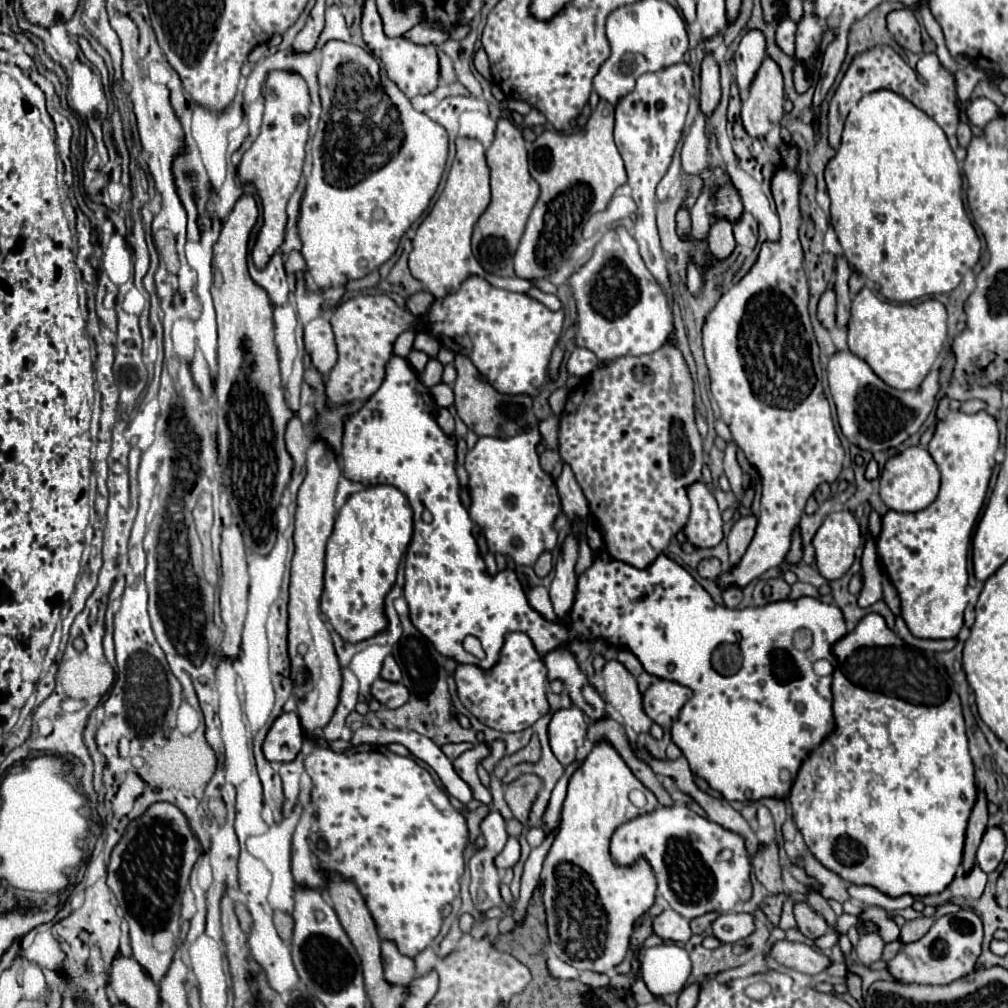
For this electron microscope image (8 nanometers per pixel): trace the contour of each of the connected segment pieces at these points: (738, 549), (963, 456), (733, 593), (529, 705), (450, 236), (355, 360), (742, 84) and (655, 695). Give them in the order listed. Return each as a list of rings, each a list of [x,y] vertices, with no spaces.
[[[744,517],[738,519],[728,535],[728,551],[730,551],[730,569],[738,565],[738,561],[742,559],[746,547],[750,545],[752,537],[754,537],[754,529],[756,529],[756,517]]]
[[[946,399],[940,401],[936,417],[938,417],[938,427],[928,445],[928,451],[942,473],[940,493],[922,511],[916,511],[916,513],[888,511],[882,517],[882,529],[880,529],[880,535],[876,537],[876,549],[878,549],[878,557],[884,573],[888,575],[888,579],[898,591],[902,619],[906,621],[910,633],[920,639],[954,639],[964,625],[966,605],[975,605],[982,590],[982,587],[979,588],[976,585],[972,587],[968,584],[966,563],[968,563],[970,535],[976,525],[978,513],[984,505],[988,483],[996,465],[994,453],[998,449],[998,425],[994,415],[990,415],[988,411],[978,411],[974,415],[950,411]]]
[[[728,585],[722,591],[722,597],[724,597],[724,605],[726,607],[736,607],[742,601],[742,589],[736,587],[736,585]]]
[[[526,633],[506,635],[500,659],[490,671],[482,671],[480,667],[474,665],[458,665],[454,681],[458,687],[458,697],[464,703],[464,707],[478,721],[496,731],[504,733],[522,731],[548,713],[548,699],[546,699],[548,671]]]
[[[456,137],[456,159],[450,167],[444,191],[440,193],[432,211],[420,223],[416,237],[412,239],[412,251],[410,251],[412,275],[436,299],[442,299],[448,293],[458,291],[460,283],[470,275],[486,277],[494,287],[516,291],[516,293],[526,293],[532,285],[538,285],[544,293],[556,293],[558,289],[548,279],[540,279],[536,283],[530,283],[530,281],[520,279],[520,277],[496,277],[496,275],[482,271],[480,263],[472,255],[470,235],[472,235],[474,223],[484,213],[488,203],[490,203],[490,183],[488,183],[488,165],[484,159],[484,147],[478,139]]]
[[[358,295],[336,307],[330,315],[330,323],[336,337],[338,361],[332,371],[326,375],[326,405],[338,407],[350,401],[368,401],[384,379],[384,367],[392,357],[394,341],[404,331],[422,331],[424,321],[414,317],[408,309],[398,307],[388,295]]]
[[[750,31],[742,37],[736,53],[734,53],[734,69],[736,83],[740,91],[748,91],[762,59],[766,57],[766,41],[760,31]]]
[[[658,679],[644,693],[644,709],[646,715],[658,723],[662,729],[670,729],[674,719],[678,717],[682,705],[692,697],[692,691],[680,683]]]

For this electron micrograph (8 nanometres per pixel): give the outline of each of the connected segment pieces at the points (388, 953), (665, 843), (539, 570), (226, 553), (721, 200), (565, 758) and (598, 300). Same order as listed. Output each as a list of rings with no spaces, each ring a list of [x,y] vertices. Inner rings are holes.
[[[382,939],[382,967],[384,967],[384,979],[392,985],[410,985],[410,981],[416,977],[414,971],[414,959],[406,957],[398,951],[396,943]]]
[[[660,805],[656,811],[620,825],[612,835],[610,853],[618,865],[632,865],[638,857],[646,857],[656,873],[658,893],[686,919],[710,911],[726,913],[752,895],[752,863],[744,839],[682,805]]]
[[[544,551],[538,557],[538,561],[534,563],[534,571],[538,577],[546,577],[550,573],[550,569],[552,569],[552,555],[550,555],[550,551]]]
[[[238,525],[222,527],[222,543],[220,543],[220,557],[222,557],[222,583],[220,583],[220,615],[226,625],[224,641],[220,655],[236,657],[240,651],[240,637],[242,625],[246,619],[246,601],[248,601],[248,571],[246,571],[246,547],[244,537]]]
[[[722,185],[718,191],[716,191],[716,217],[726,217],[728,221],[736,221],[742,213],[742,201],[738,197],[738,191],[736,189],[728,189],[726,185]]]
[[[578,707],[558,709],[548,725],[550,747],[556,759],[566,767],[574,761],[578,747],[584,743],[588,719]]]
[[[624,227],[612,229],[602,235],[600,243],[594,249],[592,259],[570,277],[568,285],[572,287],[576,309],[578,309],[576,345],[590,349],[600,361],[612,361],[624,355],[646,355],[646,353],[658,351],[666,343],[676,343],[672,309],[670,309],[668,297],[662,291],[660,283],[656,283],[652,273],[644,267],[644,261],[638,253],[638,243]],[[612,335],[618,335],[618,339],[612,341],[610,339]]]

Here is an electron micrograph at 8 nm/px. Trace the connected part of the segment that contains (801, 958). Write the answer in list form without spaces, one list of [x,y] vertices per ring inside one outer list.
[[[786,939],[776,941],[772,945],[768,957],[778,961],[784,967],[796,969],[806,975],[822,973],[830,965],[830,959],[822,951],[816,951],[814,947],[808,947],[804,943],[790,943]]]

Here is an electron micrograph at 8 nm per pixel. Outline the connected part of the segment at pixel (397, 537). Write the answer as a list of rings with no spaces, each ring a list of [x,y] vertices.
[[[392,485],[364,487],[362,491],[348,497],[340,513],[336,515],[334,531],[326,545],[326,571],[324,571],[324,593],[320,599],[320,609],[340,633],[344,641],[358,643],[370,639],[372,635],[386,629],[388,621],[384,617],[384,597],[396,581],[396,571],[400,559],[412,539],[412,509],[406,495]]]

